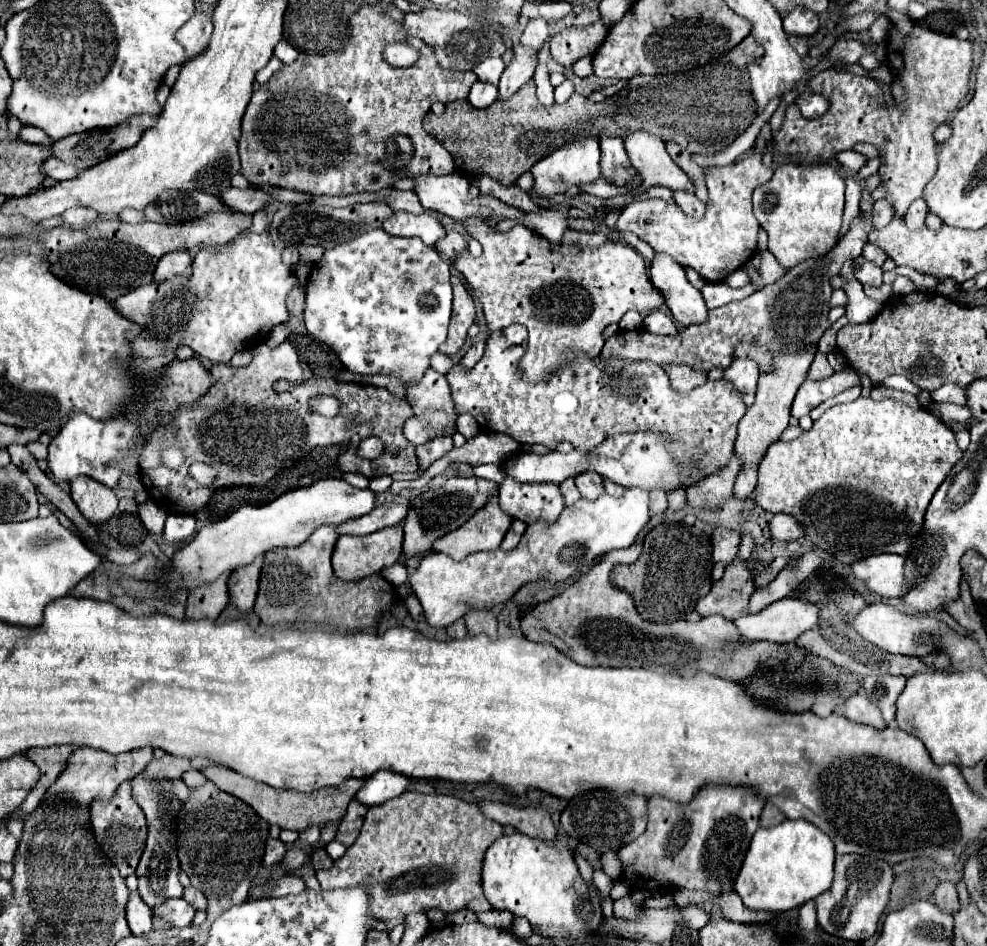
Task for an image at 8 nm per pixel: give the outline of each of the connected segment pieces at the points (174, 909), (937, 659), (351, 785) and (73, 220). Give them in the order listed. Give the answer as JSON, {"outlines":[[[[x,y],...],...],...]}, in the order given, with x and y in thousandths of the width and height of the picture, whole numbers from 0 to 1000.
{"outlines":[[[[176,950],[168,952],[168,957],[162,957],[160,961],[154,961],[154,965],[162,967],[166,974],[174,976],[176,980],[188,980],[195,978],[195,969],[199,963],[186,950]]],[[[954,690],[940,692],[940,695],[934,695],[933,698],[936,702],[946,705],[948,708],[959,708],[963,705],[960,695],[958,695],[958,692],[954,692]]],[[[213,809],[203,813],[203,817],[213,823],[223,836],[233,838],[245,847],[249,847],[270,870],[282,872],[284,876],[296,876],[296,878],[308,878],[312,872],[328,872],[330,868],[342,868],[349,864],[353,849],[359,845],[359,838],[367,832],[367,823],[351,823],[342,832],[328,832],[318,838],[302,838],[302,836],[286,836],[286,834],[276,834],[272,830],[259,828],[255,823],[249,823],[229,811]]],[[[73,219],[73,221],[65,223],[63,229],[65,229],[67,238],[83,238],[83,236],[93,236],[99,229],[99,225],[89,219]]]]}

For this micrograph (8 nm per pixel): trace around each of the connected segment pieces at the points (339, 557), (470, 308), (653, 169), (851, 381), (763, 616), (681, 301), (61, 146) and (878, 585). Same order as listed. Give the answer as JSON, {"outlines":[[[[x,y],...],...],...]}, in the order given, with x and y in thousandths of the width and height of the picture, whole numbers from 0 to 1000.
{"outlines":[[[[407,555],[389,557],[385,561],[379,561],[379,563],[367,566],[367,568],[347,566],[342,570],[338,587],[336,587],[338,606],[344,612],[351,612],[351,614],[359,614],[359,612],[367,612],[367,610],[385,606],[387,599],[395,599],[395,597],[399,597],[405,591],[405,587],[407,587],[407,570],[409,570]]],[[[458,291],[456,293],[458,305],[460,305],[460,322],[458,322],[458,339],[454,348],[454,358],[446,365],[446,373],[450,375],[460,375],[472,360],[472,352],[476,344],[480,341],[480,318],[476,310],[472,308],[470,299]]],[[[644,138],[632,147],[632,158],[636,162],[638,172],[652,185],[652,193],[646,200],[637,203],[638,205],[647,205],[648,202],[655,202],[665,196],[677,198],[681,202],[687,200],[703,202],[701,191],[681,170],[677,160],[673,158],[673,151],[667,145],[655,138]]],[[[861,388],[845,394],[843,399],[831,401],[831,403],[815,403],[806,415],[804,426],[802,426],[802,439],[811,443],[813,439],[819,439],[833,424],[837,424],[865,407],[871,407],[871,401]]],[[[790,633],[782,640],[778,640],[776,644],[772,644],[766,650],[754,650],[750,654],[744,656],[746,665],[748,665],[748,675],[750,680],[770,680],[770,678],[780,678],[780,680],[802,680],[811,669],[823,665],[829,659],[829,642],[825,637],[813,635],[813,633]]],[[[663,267],[659,276],[659,297],[671,310],[673,320],[689,344],[711,341],[717,335],[711,310],[695,295],[695,286],[683,272]]],[[[136,122],[132,124],[130,128],[118,132],[118,134],[111,134],[111,136],[95,136],[95,138],[85,138],[85,141],[77,141],[77,143],[69,143],[65,147],[59,147],[55,151],[55,166],[67,170],[67,172],[73,172],[73,174],[79,174],[81,179],[91,179],[103,170],[107,170],[109,166],[113,166],[116,162],[122,162],[126,158],[132,158],[136,155],[144,141],[148,136],[152,136],[156,130],[160,128],[158,122]]],[[[886,587],[871,591],[863,597],[863,604],[877,621],[894,631],[916,631],[924,621],[918,616],[916,608],[918,591],[912,587]]]]}

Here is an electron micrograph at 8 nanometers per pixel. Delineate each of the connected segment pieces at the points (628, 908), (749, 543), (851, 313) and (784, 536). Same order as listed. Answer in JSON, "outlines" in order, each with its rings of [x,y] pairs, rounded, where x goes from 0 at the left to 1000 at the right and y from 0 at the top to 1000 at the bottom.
{"outlines":[[[[632,948],[622,952],[622,969],[632,969],[632,971],[644,971],[644,967],[650,963],[650,959],[640,955],[640,948]]],[[[752,561],[752,572],[750,572],[750,589],[754,589],[754,591],[760,591],[760,587],[762,587],[762,582],[764,582],[764,570],[760,568],[760,566],[756,566],[754,561]]],[[[857,280],[857,284],[853,284],[853,293],[857,295],[857,312],[859,312],[857,337],[859,337],[859,344],[873,344],[873,341],[883,339],[892,331],[894,320],[879,316],[875,312],[871,297],[867,297],[867,293],[863,291],[863,280]]],[[[796,542],[784,544],[779,556],[782,568],[788,572],[811,572],[815,568],[813,555],[804,551],[802,544],[796,544]]]]}

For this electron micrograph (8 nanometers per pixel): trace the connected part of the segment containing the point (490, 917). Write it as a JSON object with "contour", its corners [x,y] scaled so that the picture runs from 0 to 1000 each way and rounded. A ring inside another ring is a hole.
{"contour":[[[492,963],[492,965],[484,965],[484,974],[492,976],[492,978],[501,978],[505,982],[517,982],[519,978],[519,965],[517,963]]]}

